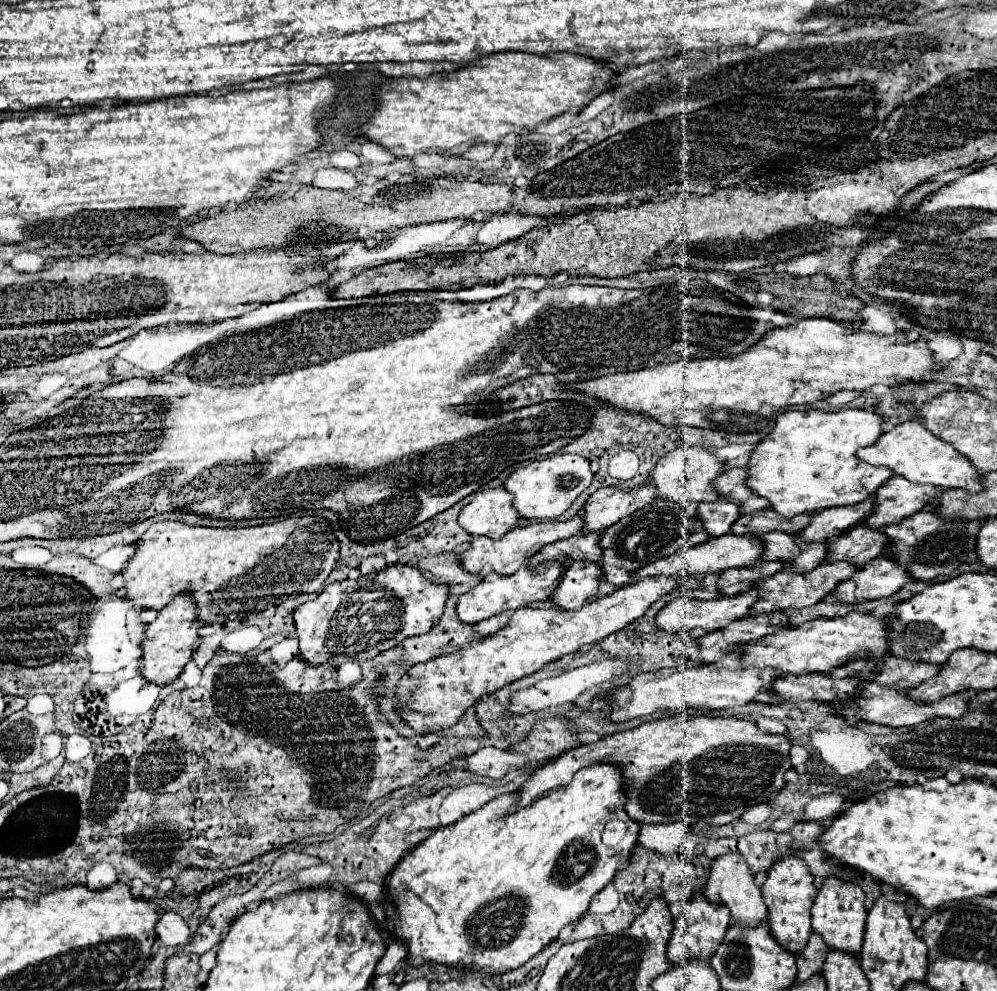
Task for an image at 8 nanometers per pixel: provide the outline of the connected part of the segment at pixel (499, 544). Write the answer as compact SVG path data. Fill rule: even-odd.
M577 514L571 520L563 520L563 522L555 520L555 522L541 522L541 524L533 524L533 526L525 526L525 528L513 528L499 540L493 540L487 536L477 536L477 538L471 538L469 548L459 554L459 562L469 572L481 572L483 568L493 568L497 574L509 576L509 574L515 574L523 564L527 564L527 560L533 558L545 544L579 534L583 530L583 524L585 524L583 516Z

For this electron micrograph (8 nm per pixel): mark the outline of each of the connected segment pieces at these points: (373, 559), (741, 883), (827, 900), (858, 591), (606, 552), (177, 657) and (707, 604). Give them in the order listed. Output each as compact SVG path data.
M377 554L377 556L369 556L369 558L365 558L365 560L361 562L361 566L359 566L359 572L361 572L361 574L371 574L371 572L379 572L379 570L383 570L385 566L387 566L385 556L383 556L383 554Z
M727 852L725 856L719 856L711 864L711 874L705 884L705 896L711 902L723 902L731 910L731 918L735 922L747 924L747 926L757 926L759 922L767 920L767 908L761 896L761 888L755 884L753 872L749 872L749 866L745 864L745 858L739 852Z
M827 876L823 886L819 888L819 894L811 908L813 916L813 930L819 932L829 948L845 950L845 952L859 952L863 944L863 932L865 932L865 892L861 886L853 882L845 882L835 876Z
M881 554L861 566L849 580L837 584L833 596L841 602L861 604L873 598L887 598L911 580L909 572L901 568L887 554Z
M657 498L649 506L621 518L617 524L603 532L599 542L603 550L603 580L615 586L625 586L627 582L631 582L631 574L645 564L665 558L679 548L693 548L703 542L707 542L707 532L697 516L697 504L689 502L683 506Z
M189 592L175 596L167 604L167 608L161 610L159 616L147 626L143 642L143 676L159 686L175 680L193 656L193 648L199 642L201 626L203 624L197 620L197 604L193 604L193 596L189 596Z
M751 588L749 592L737 594L737 596L721 596L715 600L693 600L693 598L675 598L671 600L655 618L657 628L665 632L689 632L693 628L705 628L707 632L713 632L717 628L725 628L733 620L739 620L749 614L751 606L757 602L757 588Z

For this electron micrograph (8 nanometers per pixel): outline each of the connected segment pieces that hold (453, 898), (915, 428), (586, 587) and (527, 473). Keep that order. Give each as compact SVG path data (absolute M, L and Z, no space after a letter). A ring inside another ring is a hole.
M591 764L589 768L579 770L575 774L575 778L571 780L571 784L545 792L543 796L535 798L529 806L517 808L519 806L519 792L509 792L509 794L501 794L501 796L493 798L483 808L463 816L455 824L439 826L427 840L417 844L395 866L391 880L389 880L389 894L391 894L393 904L395 904L395 918L393 918L395 936L401 938L403 942L407 942L409 964L419 966L425 962L439 962L439 964L447 964L447 966L461 966L461 968L469 968L469 970L479 970L485 974L503 974L503 972L509 972L513 968L519 968L529 958L533 958L539 950L549 946L567 924L575 922L577 918L581 918L587 912L591 898L613 880L617 866L631 856L631 850L635 848L637 838L639 838L641 824L627 816L625 800L627 800L627 794L625 794L623 770L617 764Z
M907 420L903 424L897 424L889 432L885 432L873 446L861 448L857 456L873 466L889 466L895 474L905 476L907 480L915 484L931 484L931 486L943 486L943 488L965 488L971 494L977 494L981 490L981 472L965 460L957 450L953 450L951 444L945 444L945 440L937 440L919 420Z
M571 562L563 572L557 590L551 594L555 606L565 610L581 608L587 600L597 598L601 582L601 568L593 562Z
M553 454L515 470L503 484L507 492L513 494L513 508L521 518L529 520L555 520L559 518L575 498L591 484L593 472L589 460L577 454Z

